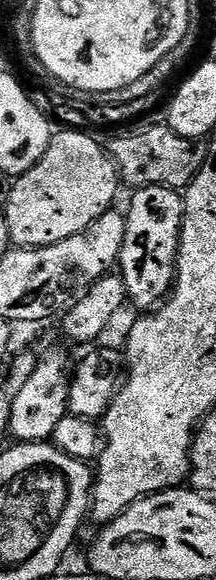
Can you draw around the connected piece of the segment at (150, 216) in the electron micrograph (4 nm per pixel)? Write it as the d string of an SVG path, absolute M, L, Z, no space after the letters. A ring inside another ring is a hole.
M140 187L130 199L130 211L126 216L126 237L120 256L120 277L126 283L126 294L131 304L142 309L154 309L169 296L176 278L178 266L178 242L182 236L182 212L184 199L172 187Z

